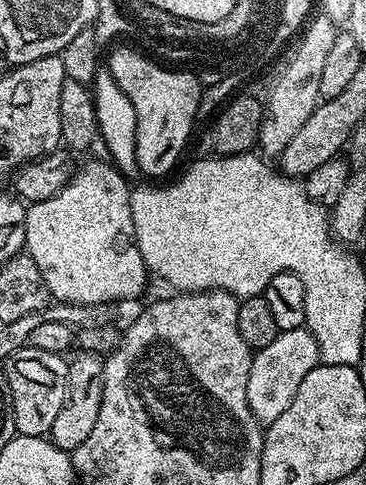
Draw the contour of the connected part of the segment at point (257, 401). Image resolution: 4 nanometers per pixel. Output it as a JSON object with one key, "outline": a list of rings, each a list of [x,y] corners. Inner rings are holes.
{"outline":[[[304,328],[280,331],[267,348],[256,351],[247,376],[247,404],[255,420],[262,424],[279,420],[279,416],[287,412],[287,404],[295,400],[295,392],[299,392],[299,384],[303,384],[307,372],[311,372],[320,362],[321,353],[315,344],[315,336]]]}

